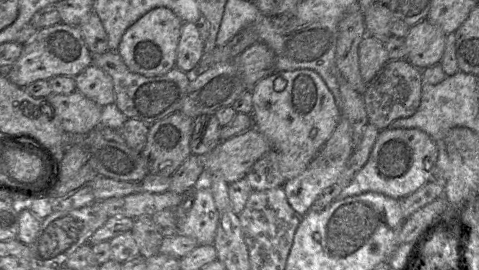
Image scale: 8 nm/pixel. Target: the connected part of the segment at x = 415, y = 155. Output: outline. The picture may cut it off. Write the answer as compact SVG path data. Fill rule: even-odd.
M420 129L380 130L367 163L340 192L338 199L366 192L376 192L394 199L402 199L433 178L437 158L436 144Z

